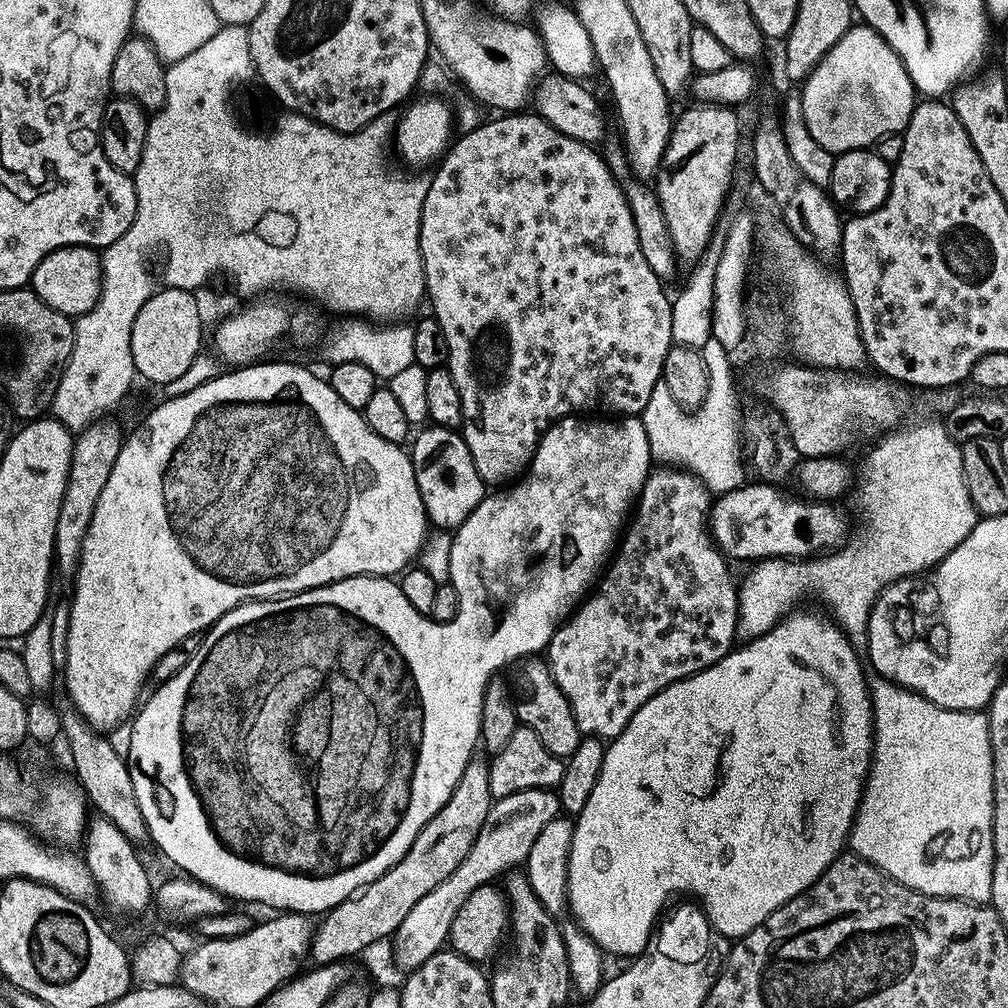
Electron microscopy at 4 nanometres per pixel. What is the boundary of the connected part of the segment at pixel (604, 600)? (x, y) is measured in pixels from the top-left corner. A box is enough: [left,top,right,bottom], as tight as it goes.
[546,466,740,742]

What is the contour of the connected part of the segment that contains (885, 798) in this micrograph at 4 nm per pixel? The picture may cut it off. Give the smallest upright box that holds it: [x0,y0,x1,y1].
[850,678,996,904]

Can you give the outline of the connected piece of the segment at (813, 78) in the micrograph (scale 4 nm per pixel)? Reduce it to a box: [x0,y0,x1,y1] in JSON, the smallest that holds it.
[799,26,918,154]

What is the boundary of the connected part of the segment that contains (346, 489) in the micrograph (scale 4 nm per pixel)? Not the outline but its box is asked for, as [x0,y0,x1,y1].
[62,362,430,730]

